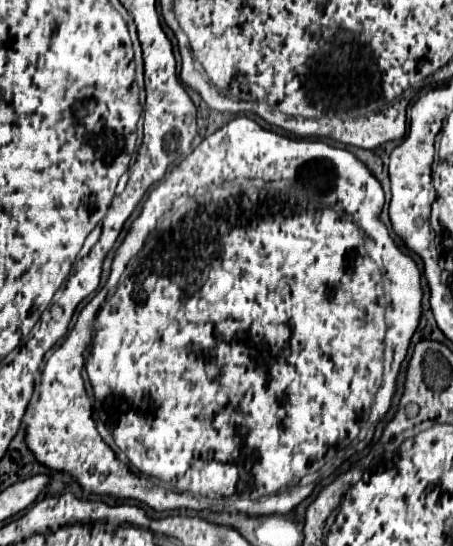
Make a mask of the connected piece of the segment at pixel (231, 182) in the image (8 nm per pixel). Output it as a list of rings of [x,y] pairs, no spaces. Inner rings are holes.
[[[201,98],[201,101],[200,101],[200,102],[197,102],[197,103],[194,103],[194,104],[195,104],[195,106],[196,106],[196,108],[197,108],[197,125],[198,125],[198,133],[197,133],[197,135],[196,135],[196,136],[195,136],[195,138],[194,138],[194,141],[193,141],[193,147],[192,147],[192,153],[190,153],[190,155],[188,155],[188,157],[186,157],[186,159],[184,159],[184,161],[182,161],[182,163],[180,163],[180,165],[178,165],[178,167],[174,167],[174,171],[172,171],[172,173],[170,173],[170,175],[168,175],[168,177],[166,177],[166,179],[164,179],[164,181],[162,181],[162,183],[160,183],[160,185],[158,185],[158,187],[156,187],[156,189],[154,189],[154,191],[152,191],[152,193],[150,193],[150,197],[148,197],[148,201],[146,201],[146,203],[144,203],[144,207],[142,207],[142,213],[140,213],[140,217],[138,217],[138,219],[136,219],[136,221],[134,221],[134,223],[132,223],[132,227],[130,227],[130,233],[128,233],[128,237],[126,237],[126,239],[124,239],[124,243],[122,243],[122,245],[120,245],[120,249],[118,249],[118,253],[116,253],[116,259],[114,259],[114,265],[112,265],[112,275],[110,275],[110,276],[109,276],[109,279],[108,279],[108,280],[107,280],[107,282],[106,282],[106,284],[105,284],[105,285],[104,285],[104,287],[103,287],[103,288],[102,288],[102,289],[101,289],[101,291],[100,291],[100,290],[99,290],[99,291],[98,291],[98,292],[97,292],[97,294],[96,294],[96,295],[95,295],[95,296],[94,296],[94,297],[93,297],[93,299],[91,299],[91,300],[90,300],[90,301],[89,301],[89,303],[88,303],[88,304],[87,304],[87,305],[86,305],[86,306],[85,306],[85,307],[84,307],[84,308],[83,308],[83,309],[82,309],[82,310],[81,310],[81,312],[80,312],[80,314],[79,314],[79,315],[78,315],[78,320],[77,320],[77,321],[76,321],[76,325],[74,325],[74,329],[72,329],[72,331],[69,331],[69,332],[68,332],[68,335],[66,335],[66,339],[64,339],[64,341],[62,341],[62,342],[61,342],[61,343],[60,343],[60,344],[57,344],[57,345],[56,345],[56,346],[54,346],[54,347],[53,347],[53,348],[52,348],[52,349],[51,349],[51,350],[50,350],[50,351],[49,351],[49,352],[48,352],[48,353],[47,353],[47,354],[46,354],[46,356],[45,356],[45,358],[46,358],[46,359],[47,359],[47,360],[46,360],[46,364],[45,364],[45,366],[44,366],[44,368],[43,368],[43,371],[42,371],[42,391],[40,391],[40,401],[38,401],[38,405],[36,405],[36,413],[34,413],[34,417],[32,417],[32,419],[30,419],[30,423],[28,423],[28,431],[26,431],[26,441],[28,441],[28,447],[30,447],[30,451],[32,451],[32,453],[34,453],[34,457],[36,457],[36,461],[40,461],[40,463],[44,463],[44,465],[46,465],[46,467],[50,467],[50,469],[54,469],[54,471],[68,471],[68,473],[70,473],[70,475],[72,475],[72,477],[74,477],[74,479],[78,479],[78,483],[80,483],[80,485],[82,485],[82,487],[84,487],[84,489],[86,489],[86,491],[92,491],[92,493],[98,493],[98,495],[104,495],[104,493],[108,493],[108,495],[118,495],[118,497],[122,497],[122,499],[136,499],[136,501],[140,501],[140,503],[146,503],[146,505],[150,505],[150,507],[156,507],[156,509],[158,509],[158,511],[164,511],[164,509],[180,509],[180,507],[190,507],[190,509],[202,509],[202,505],[200,505],[200,503],[198,503],[198,499],[194,499],[194,495],[206,495],[206,497],[210,497],[210,499],[216,499],[216,497],[218,497],[218,499],[226,499],[226,497],[230,497],[230,495],[234,495],[234,493],[238,493],[238,495],[242,495],[242,498],[241,498],[241,507],[222,507],[222,509],[224,509],[224,511],[246,511],[246,513],[250,513],[250,515],[268,515],[268,513],[288,513],[288,511],[292,511],[292,509],[294,509],[294,507],[296,507],[296,505],[298,505],[298,503],[300,503],[300,501],[302,501],[302,499],[306,499],[306,497],[308,497],[308,495],[310,495],[310,493],[312,493],[312,492],[313,492],[313,490],[314,490],[314,487],[315,487],[315,484],[316,484],[316,481],[317,481],[317,482],[318,482],[318,481],[320,481],[320,480],[321,480],[321,479],[323,479],[323,478],[324,478],[324,477],[325,477],[325,476],[328,476],[328,475],[306,475],[306,473],[314,473],[314,471],[318,471],[318,469],[320,469],[320,467],[322,467],[322,465],[324,465],[324,463],[326,463],[326,461],[330,461],[330,459],[332,459],[332,457],[334,457],[334,455],[336,455],[336,456],[335,456],[335,457],[334,457],[334,459],[333,459],[333,460],[332,460],[332,465],[333,465],[333,466],[334,466],[334,470],[338,470],[338,469],[339,469],[339,467],[340,467],[340,466],[341,466],[341,465],[342,465],[342,463],[343,463],[343,462],[344,462],[344,461],[346,461],[346,460],[348,460],[348,459],[350,459],[350,458],[351,458],[351,455],[346,455],[346,454],[348,454],[348,453],[349,453],[349,452],[351,452],[351,451],[352,451],[352,454],[353,454],[353,453],[354,453],[354,452],[355,452],[355,449],[353,449],[353,448],[351,448],[351,446],[349,446],[349,447],[346,447],[346,445],[350,445],[350,441],[354,441],[354,439],[356,439],[356,437],[358,437],[358,431],[360,431],[360,425],[362,425],[362,423],[364,423],[364,421],[366,421],[366,419],[368,419],[368,413],[370,413],[370,419],[368,419],[368,421],[370,421],[370,423],[376,423],[376,421],[380,421],[380,419],[382,419],[382,417],[384,417],[384,415],[386,415],[386,411],[388,411],[388,407],[390,407],[390,401],[392,401],[392,395],[394,395],[394,391],[396,391],[396,383],[394,383],[394,381],[396,381],[396,377],[398,377],[398,371],[400,371],[400,363],[402,363],[402,361],[404,361],[404,357],[406,357],[406,351],[408,351],[408,345],[410,345],[410,339],[412,339],[412,335],[414,335],[414,331],[416,331],[416,327],[418,327],[418,319],[420,319],[420,311],[422,311],[422,307],[420,307],[420,301],[422,301],[422,289],[420,289],[420,271],[418,271],[418,267],[416,267],[416,263],[414,263],[414,261],[412,261],[412,257],[408,257],[408,255],[404,255],[404,253],[402,253],[402,251],[400,251],[400,249],[398,249],[398,245],[396,245],[396,243],[394,243],[394,241],[392,241],[392,237],[390,237],[390,233],[388,233],[388,227],[386,227],[386,225],[384,225],[384,223],[382,223],[382,219],[380,219],[380,213],[382,213],[382,207],[384,207],[384,191],[382,191],[382,187],[380,187],[380,183],[378,183],[378,181],[376,181],[376,177],[374,177],[374,175],[372,175],[372,173],[370,173],[370,171],[368,171],[368,167],[366,167],[366,165],[364,165],[364,163],[360,163],[360,161],[358,161],[358,159],[356,159],[356,157],[354,157],[354,155],[352,155],[352,153],[350,153],[350,151],[346,151],[346,149],[347,149],[347,150],[349,150],[349,147],[348,147],[348,146],[346,146],[346,147],[345,147],[345,145],[344,145],[344,144],[341,144],[341,143],[338,143],[338,142],[336,142],[336,141],[335,141],[335,140],[334,140],[334,139],[332,139],[332,138],[316,138],[316,139],[317,139],[317,140],[323,140],[323,141],[310,141],[310,140],[311,140],[311,139],[315,139],[315,138],[309,138],[309,139],[303,139],[303,138],[302,138],[302,139],[292,139],[292,137],[291,137],[291,133],[290,133],[290,132],[288,132],[288,131],[286,131],[286,130],[285,130],[285,129],[282,129],[282,128],[281,128],[281,127],[278,127],[278,126],[275,126],[275,125],[270,125],[270,124],[269,124],[269,123],[266,123],[266,121],[264,121],[264,120],[263,120],[263,119],[262,119],[262,118],[261,118],[261,117],[258,117],[258,116],[257,116],[257,115],[254,115],[254,114],[253,114],[253,115],[249,115],[249,114],[246,114],[246,113],[228,113],[228,112],[227,112],[227,111],[225,111],[225,112],[224,112],[224,111],[223,111],[223,112],[222,112],[222,113],[225,113],[225,115],[224,115],[224,120],[225,120],[225,121],[227,121],[227,123],[226,123],[226,125],[224,125],[224,127],[222,127],[222,129],[218,129],[218,131],[214,131],[214,133],[212,133],[212,135],[208,135],[208,137],[204,137],[204,141],[202,141],[202,140],[203,140],[203,137],[202,137],[202,135],[201,135],[201,134],[204,134],[204,133],[206,133],[206,131],[207,131],[207,127],[208,127],[208,119],[209,119],[209,117],[210,117],[210,115],[211,115],[211,112],[212,112],[212,111],[213,111],[213,112],[218,112],[218,113],[220,113],[220,111],[214,111],[214,110],[211,110],[211,109],[210,109],[210,108],[209,108],[209,107],[208,107],[208,106],[207,106],[207,105],[206,105],[206,103],[204,103],[204,101],[202,101],[202,98]],[[310,189],[312,189],[312,191],[314,191],[314,199],[310,199],[310,195],[302,195],[302,191],[310,191]],[[362,233],[364,233],[364,235],[366,235],[366,247],[370,247],[370,257],[368,257],[368,253],[366,253],[366,249],[364,249],[364,235],[362,235]],[[382,273],[384,273],[384,283],[386,283],[386,301],[388,301],[388,303],[390,303],[390,307],[386,307],[386,321],[384,321],[384,305],[386,305],[386,301],[384,301],[384,291],[382,291]],[[95,320],[96,320],[96,335],[94,335],[94,341],[92,341],[92,349],[90,349],[90,351],[88,351],[88,355],[86,355],[86,371],[88,371],[88,379],[90,379],[90,385],[92,385],[92,397],[94,397],[94,413],[96,413],[96,417],[98,417],[98,419],[100,419],[100,421],[104,421],[104,423],[106,423],[106,427],[108,427],[108,429],[110,429],[110,431],[112,431],[112,435],[114,435],[114,439],[116,439],[116,445],[118,445],[118,447],[120,447],[120,449],[122,449],[122,451],[124,451],[124,453],[126,453],[126,457],[128,457],[128,461],[130,461],[130,463],[132,463],[132,467],[134,467],[134,469],[136,469],[136,471],[140,471],[140,473],[146,473],[146,475],[150,475],[150,477],[154,477],[154,479],[162,479],[162,481],[166,481],[166,483],[170,483],[170,485],[172,485],[172,487],[176,487],[176,489],[180,489],[180,491],[190,491],[190,493],[194,493],[194,495],[174,495],[174,491],[152,491],[152,489],[154,489],[154,481],[152,481],[152,479],[146,479],[146,477],[142,477],[142,475],[138,475],[138,473],[136,473],[136,475],[134,475],[134,471],[132,471],[132,469],[130,469],[130,467],[126,467],[126,465],[120,465],[120,459],[118,459],[118,455],[116,455],[116,453],[114,453],[114,451],[112,451],[112,449],[110,449],[110,447],[108,447],[108,445],[106,445],[106,443],[104,443],[104,441],[102,441],[102,437],[100,437],[100,433],[98,433],[98,429],[96,429],[96,423],[94,423],[94,417],[92,417],[92,397],[90,397],[90,395],[88,395],[88,391],[86,391],[86,387],[84,387],[84,379],[82,379],[82,359],[84,359],[84,351],[86,351],[86,347],[88,347],[88,345],[90,345],[90,335],[92,335],[92,333],[94,333],[94,330],[95,330],[95,329],[94,329],[94,323],[95,323]],[[386,323],[388,323],[388,339],[390,339],[390,341],[392,341],[392,367],[390,367],[390,369],[386,369],[386,371],[384,371],[384,335],[386,335]],[[288,485],[292,485],[292,486],[290,486],[290,491],[282,491],[282,495],[272,495],[272,493],[278,493],[278,491],[280,491],[280,489],[282,489],[282,487],[288,487]]]

